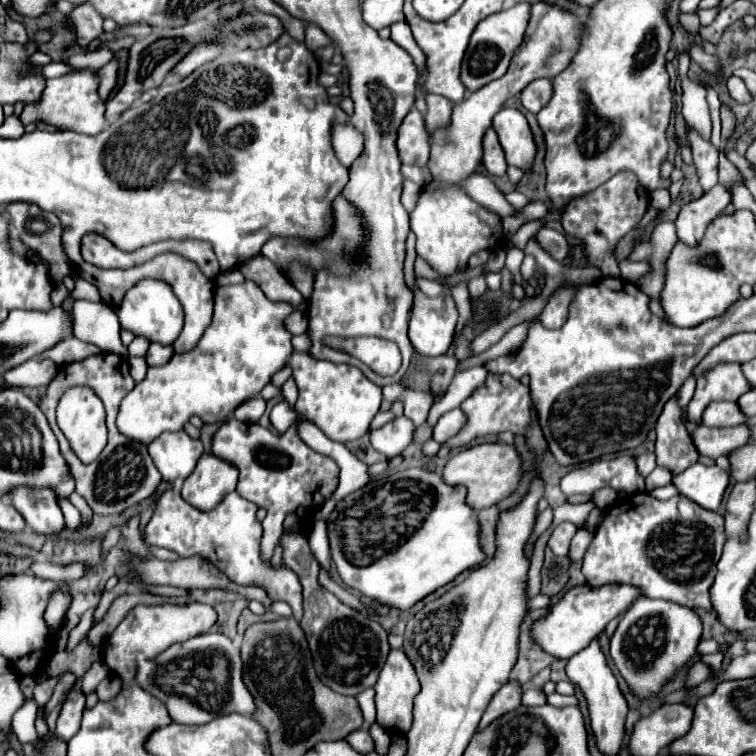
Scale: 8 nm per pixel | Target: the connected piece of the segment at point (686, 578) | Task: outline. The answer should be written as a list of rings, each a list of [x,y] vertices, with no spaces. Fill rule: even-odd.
[[[649,493],[631,495],[627,497],[627,503],[621,501],[608,510],[611,512],[605,515],[582,560],[581,571],[588,585],[637,585],[643,597],[667,599],[691,609],[701,607],[705,611],[713,611],[709,587],[715,581],[717,561],[727,539],[723,517],[719,513],[693,505],[693,501],[683,495],[659,501]],[[657,527],[659,553],[657,559],[651,559],[649,543]],[[657,561],[659,567],[655,565]]]

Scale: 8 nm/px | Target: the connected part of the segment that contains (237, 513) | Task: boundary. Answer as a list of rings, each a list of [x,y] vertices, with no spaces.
[[[179,485],[165,491],[157,501],[157,507],[145,527],[147,543],[155,547],[165,547],[181,557],[191,557],[201,553],[213,565],[217,565],[231,581],[239,585],[273,587],[273,599],[289,603],[293,617],[299,621],[303,615],[302,586],[299,577],[284,564],[272,565],[261,561],[261,523],[255,519],[257,505],[245,501],[237,491],[229,493],[213,511],[199,511],[183,501]]]

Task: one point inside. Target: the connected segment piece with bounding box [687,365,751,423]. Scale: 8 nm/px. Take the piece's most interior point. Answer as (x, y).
(724, 382)

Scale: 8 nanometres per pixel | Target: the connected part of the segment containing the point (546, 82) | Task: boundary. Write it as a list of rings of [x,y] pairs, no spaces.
[[[537,79],[531,81],[523,91],[521,91],[521,103],[527,111],[539,113],[547,101],[551,99],[553,89],[551,89],[551,79]]]

